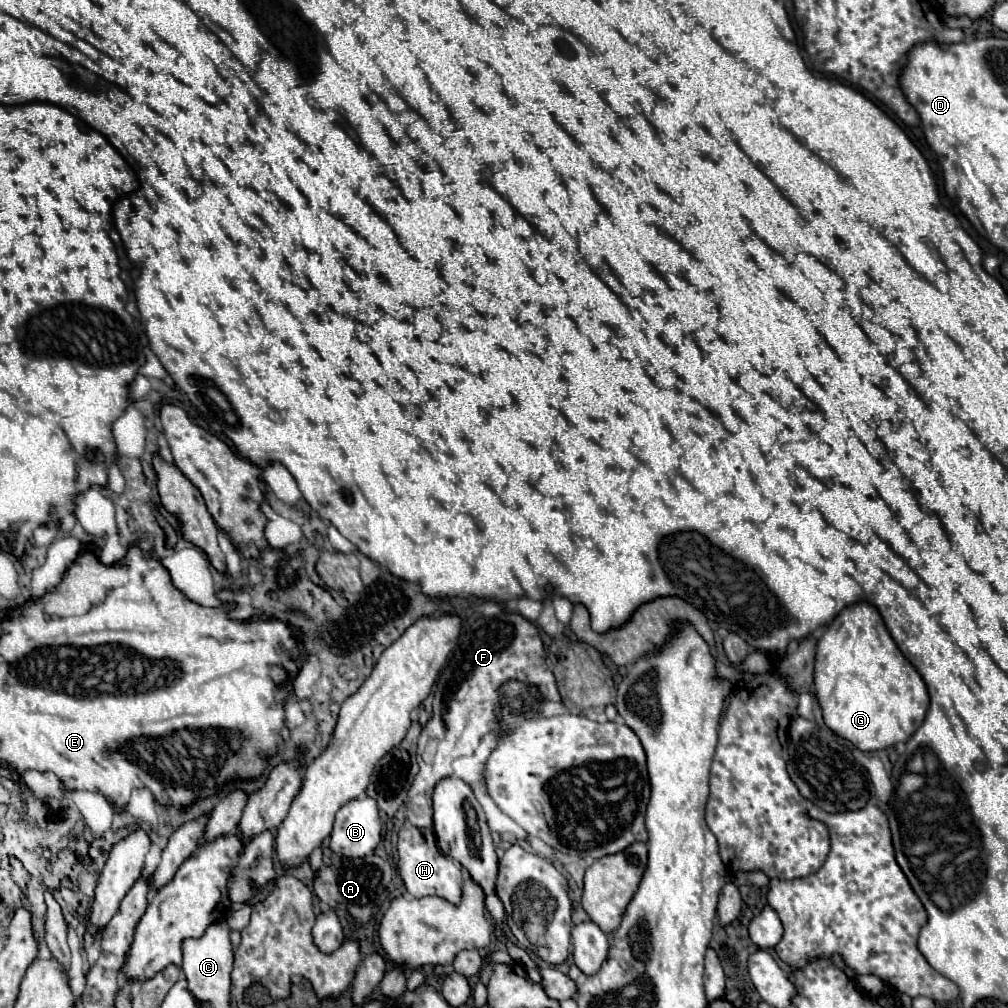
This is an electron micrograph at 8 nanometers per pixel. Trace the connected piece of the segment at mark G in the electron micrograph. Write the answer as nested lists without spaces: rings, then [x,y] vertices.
[[[867,601],[845,607],[819,639],[815,693],[827,727],[861,751],[877,751],[907,741],[923,723],[929,707],[921,675],[891,639],[877,607]]]

